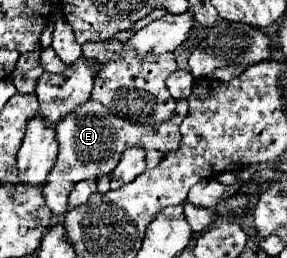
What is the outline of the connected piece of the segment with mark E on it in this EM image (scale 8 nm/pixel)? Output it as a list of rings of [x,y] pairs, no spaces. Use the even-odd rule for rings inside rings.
[[[89,100],[87,104],[79,106],[75,112],[71,112],[65,120],[61,120],[55,126],[55,140],[59,144],[59,156],[42,188],[46,206],[49,206],[49,210],[57,216],[65,214],[67,196],[73,184],[79,180],[97,178],[101,174],[113,172],[125,148],[131,148],[133,144],[145,148],[145,156],[147,156],[145,162],[149,168],[157,166],[169,152],[175,152],[179,148],[181,144],[179,124],[187,116],[187,108],[189,108],[187,100],[177,100],[175,118],[171,122],[157,124],[157,126],[143,126],[143,124],[131,124],[129,120],[115,116],[113,112],[109,112],[109,108],[105,108],[103,104],[95,100]]]

